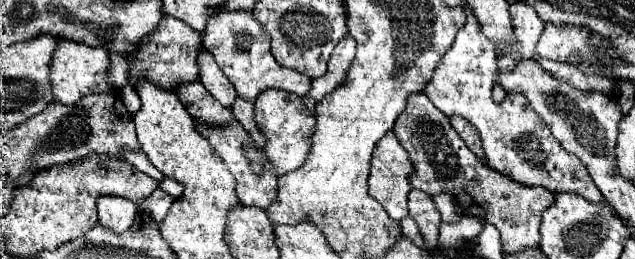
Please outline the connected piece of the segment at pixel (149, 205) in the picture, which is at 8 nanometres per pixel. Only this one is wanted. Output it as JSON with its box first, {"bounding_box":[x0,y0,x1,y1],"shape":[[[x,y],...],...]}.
{"bounding_box":[138,187,174,225],"shape":[[[158,187],[150,197],[146,197],[142,203],[138,203],[138,211],[148,213],[148,215],[160,225],[160,223],[164,221],[166,213],[168,213],[172,201],[174,201],[174,199],[172,199],[170,195],[166,195],[166,193]]]}

